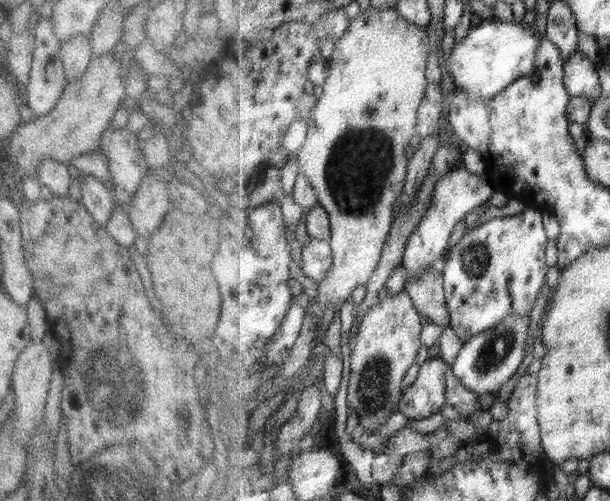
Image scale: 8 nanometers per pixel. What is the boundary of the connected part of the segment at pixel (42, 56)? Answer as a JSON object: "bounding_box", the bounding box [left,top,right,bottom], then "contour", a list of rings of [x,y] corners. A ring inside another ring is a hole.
{"bounding_box":[23,17,66,116],"contour":[[[50,17],[38,19],[34,24],[33,48],[31,51],[31,62],[29,65],[28,84],[24,90],[23,102],[30,109],[34,116],[43,116],[54,107],[58,96],[61,95],[66,81],[64,71],[61,66],[59,43],[54,37]]]}

